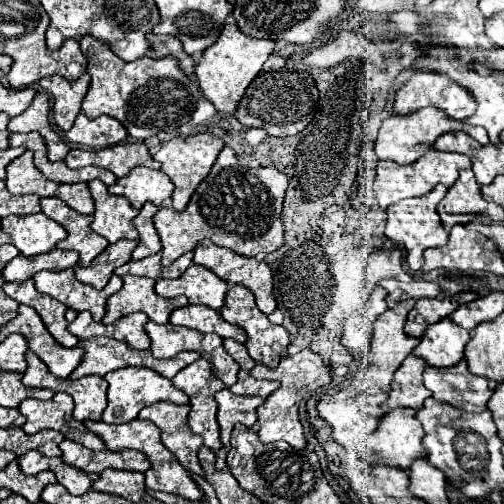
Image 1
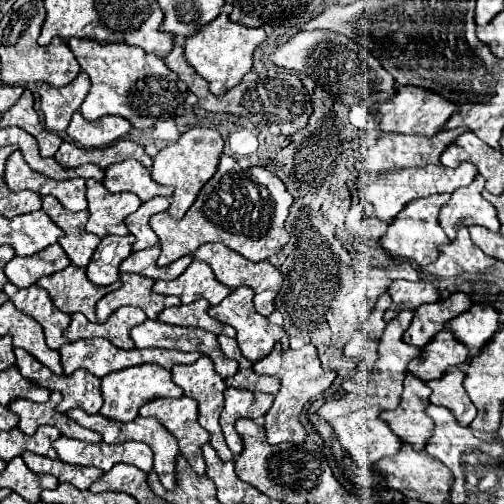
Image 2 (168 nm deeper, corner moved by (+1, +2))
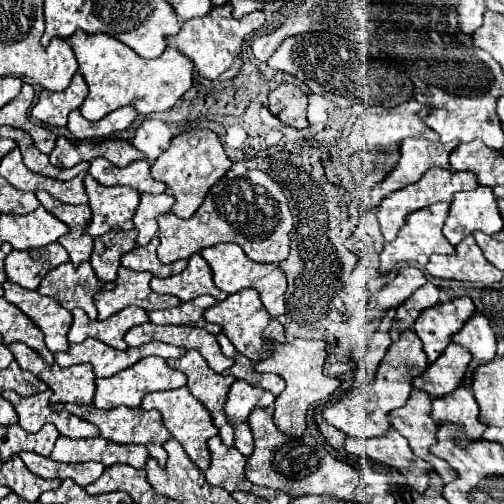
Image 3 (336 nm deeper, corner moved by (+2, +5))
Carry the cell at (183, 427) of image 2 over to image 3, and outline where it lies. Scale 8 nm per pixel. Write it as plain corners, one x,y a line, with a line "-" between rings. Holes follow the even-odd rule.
179,387
179,389
171,389
171,391
157,391
157,393
149,393
143,397
141,409
157,409
163,415
163,423
165,427
173,433
173,437
183,445
185,453
191,457
191,461
205,471
209,467
209,449
207,449
207,439
215,435
215,425
211,423
209,411
189,393
187,387

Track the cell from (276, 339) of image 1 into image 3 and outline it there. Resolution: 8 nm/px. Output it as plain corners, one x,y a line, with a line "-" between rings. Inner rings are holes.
243,289
239,293
229,295
225,301
215,303
213,307
209,307
209,311
205,311
205,319
209,323
217,323
223,327
223,333
227,335
227,339
237,347
239,353
243,353
249,361
257,363
263,359
269,358
273,354
273,350
267,350
267,341
275,339
279,341
281,337
281,325
275,323
269,313
263,309
259,295
255,289

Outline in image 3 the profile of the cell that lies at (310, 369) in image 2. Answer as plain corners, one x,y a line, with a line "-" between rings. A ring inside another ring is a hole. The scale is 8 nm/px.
295,339
293,343
273,343
273,355
269,359
263,359
255,365
257,371
269,371
269,373
277,373
285,379
285,389
277,395
275,399
275,413
273,413
273,421
279,427
279,431
283,435
293,435
293,437
301,437
305,431
305,413
309,409
309,403
321,401
325,397
329,397
337,387
339,387
339,379
335,377
325,377
323,375
323,361
327,357
325,351
325,341
307,341
307,339

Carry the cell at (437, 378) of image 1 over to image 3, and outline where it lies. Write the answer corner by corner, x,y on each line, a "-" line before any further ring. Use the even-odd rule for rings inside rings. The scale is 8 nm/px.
459,387
453,391
453,395
443,395
441,399
433,399
433,413
431,417
435,423
439,421
451,421
465,429
467,439
481,439
485,425
477,421
479,407
475,403
473,393
467,387

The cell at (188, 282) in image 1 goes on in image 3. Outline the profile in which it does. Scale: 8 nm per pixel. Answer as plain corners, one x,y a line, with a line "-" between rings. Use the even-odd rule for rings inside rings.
195,253
189,259
189,265
185,267
185,271
181,271
179,275
173,275
169,279
159,279
153,277
151,279
151,289
155,293
169,293
179,297
181,301
191,301
199,295
213,295
217,301
223,301
227,295
223,291
219,291
211,279
211,267
207,265
207,261

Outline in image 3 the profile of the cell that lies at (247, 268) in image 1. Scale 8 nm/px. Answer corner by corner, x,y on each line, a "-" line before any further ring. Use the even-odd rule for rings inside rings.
217,243
213,247
205,247
201,251
201,257
209,263
211,271
213,271
213,281
215,285
225,291
225,293
237,293
241,289
257,289
261,295
261,303
267,309
267,313
271,317
279,317
285,313
285,289
287,289
287,281
285,281
285,273
277,267
277,265
269,265
269,263
257,263
251,261
243,249
235,243

